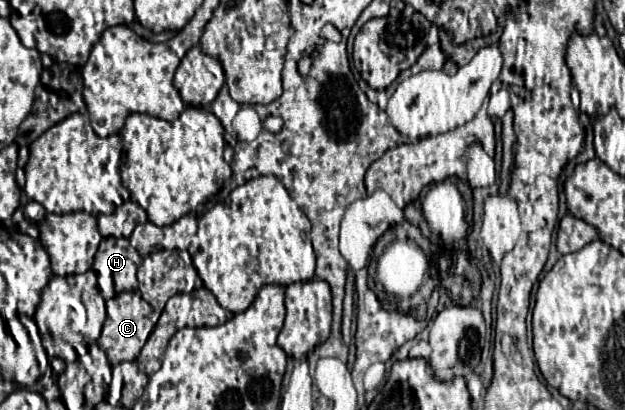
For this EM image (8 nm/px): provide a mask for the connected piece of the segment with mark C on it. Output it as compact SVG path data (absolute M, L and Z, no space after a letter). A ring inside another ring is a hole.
M129 291L115 295L107 301L107 321L103 325L101 337L97 339L99 347L107 353L111 365L119 365L123 361L135 361L141 351L141 347L152 333L162 311L155 311L138 291Z

